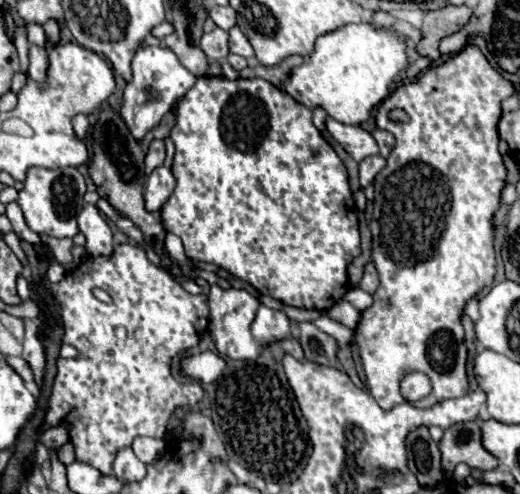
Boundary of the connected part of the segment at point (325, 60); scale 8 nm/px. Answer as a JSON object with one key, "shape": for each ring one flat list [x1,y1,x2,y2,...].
{"shape":[[372,23,344,25,316,39,316,51,306,63,292,69,282,91,308,109,326,109,326,113,340,123,360,125,370,117,372,109,388,97,390,83,406,67,406,45,392,29]]}

